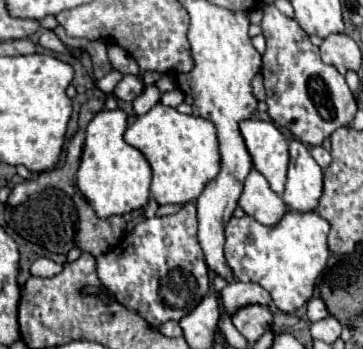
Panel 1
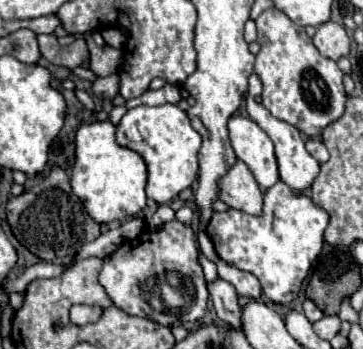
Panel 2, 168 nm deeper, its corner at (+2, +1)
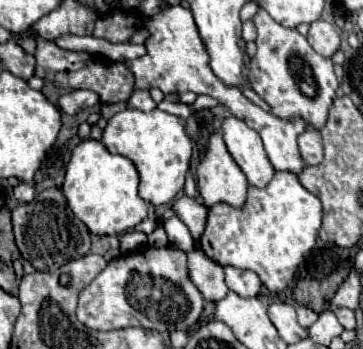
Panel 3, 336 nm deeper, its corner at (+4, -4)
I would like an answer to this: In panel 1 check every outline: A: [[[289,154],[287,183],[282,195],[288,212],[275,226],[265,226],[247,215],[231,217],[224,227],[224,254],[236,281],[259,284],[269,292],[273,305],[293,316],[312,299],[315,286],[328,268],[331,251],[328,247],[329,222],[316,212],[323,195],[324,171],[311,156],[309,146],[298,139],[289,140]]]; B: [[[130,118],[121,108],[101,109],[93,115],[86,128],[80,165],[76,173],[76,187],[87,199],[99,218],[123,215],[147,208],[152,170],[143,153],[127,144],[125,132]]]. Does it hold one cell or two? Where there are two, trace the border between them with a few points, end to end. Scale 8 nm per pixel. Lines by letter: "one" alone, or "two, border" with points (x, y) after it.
A: two, border (288, 210), (300, 212), (315, 211)
B: one

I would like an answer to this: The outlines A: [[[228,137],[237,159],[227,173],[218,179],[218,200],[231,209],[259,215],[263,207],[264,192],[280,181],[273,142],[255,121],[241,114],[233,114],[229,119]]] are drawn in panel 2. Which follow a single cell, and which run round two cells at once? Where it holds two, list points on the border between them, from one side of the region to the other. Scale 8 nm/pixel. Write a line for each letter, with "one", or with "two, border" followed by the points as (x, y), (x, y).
A: two, border (237, 159), (240, 159), (249, 168), (258, 186), (264, 191)

